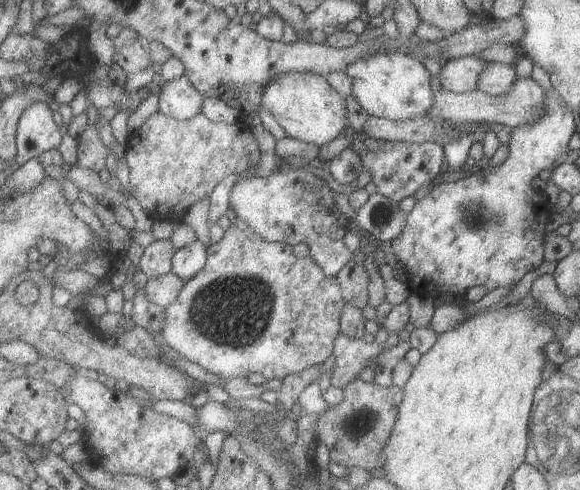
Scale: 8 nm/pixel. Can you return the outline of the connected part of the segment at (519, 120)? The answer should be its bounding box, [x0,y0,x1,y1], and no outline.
[425,78,545,127]

